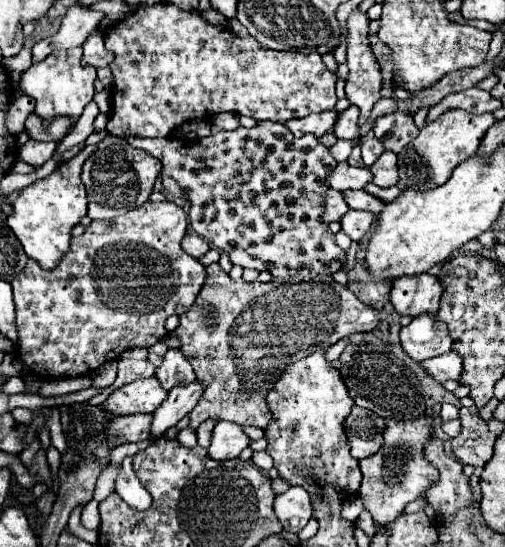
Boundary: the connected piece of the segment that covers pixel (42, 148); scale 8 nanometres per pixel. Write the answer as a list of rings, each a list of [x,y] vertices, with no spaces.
[[[28,139],[26,145],[20,147],[18,151],[18,157],[28,163],[28,165],[34,165],[34,167],[40,167],[44,165],[52,153],[56,151],[56,143],[54,141],[34,141],[34,139]]]

